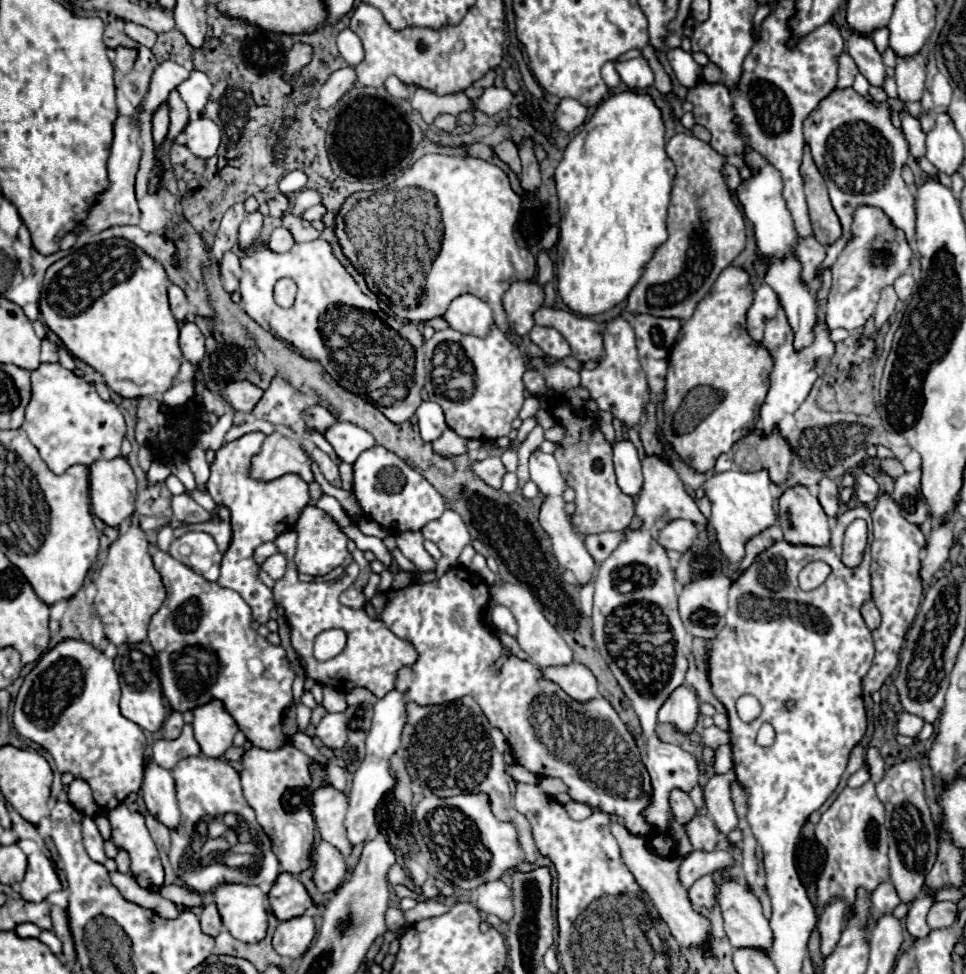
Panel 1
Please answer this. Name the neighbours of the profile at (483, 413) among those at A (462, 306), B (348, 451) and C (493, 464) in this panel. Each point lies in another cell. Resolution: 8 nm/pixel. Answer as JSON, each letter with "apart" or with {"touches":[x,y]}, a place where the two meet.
{"A":{"touches":[471,334]},"B":"apart","C":"apart"}

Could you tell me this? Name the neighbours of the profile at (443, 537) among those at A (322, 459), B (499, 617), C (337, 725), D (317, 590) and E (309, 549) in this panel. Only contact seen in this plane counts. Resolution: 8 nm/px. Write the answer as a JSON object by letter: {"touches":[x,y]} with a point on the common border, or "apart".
{"A":"apart","B":"apart","C":"apart","D":"apart","E":"apart"}

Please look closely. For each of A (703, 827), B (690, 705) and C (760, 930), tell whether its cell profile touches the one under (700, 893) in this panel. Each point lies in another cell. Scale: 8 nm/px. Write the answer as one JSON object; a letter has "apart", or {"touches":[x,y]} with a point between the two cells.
{"A":"apart","B":"apart","C":{"touches":[717,894]}}

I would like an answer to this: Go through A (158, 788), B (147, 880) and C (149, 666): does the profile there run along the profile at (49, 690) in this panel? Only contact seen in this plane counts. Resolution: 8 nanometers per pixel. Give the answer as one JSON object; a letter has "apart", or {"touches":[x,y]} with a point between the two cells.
{"A":{"touches":[142,776]},"B":{"touches":[116,807]},"C":{"touches":[119,699]}}

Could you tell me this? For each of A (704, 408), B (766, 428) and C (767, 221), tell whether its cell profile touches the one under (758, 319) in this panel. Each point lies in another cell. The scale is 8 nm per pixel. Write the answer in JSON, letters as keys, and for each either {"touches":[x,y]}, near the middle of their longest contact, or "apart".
{"A":{"touches":[745,322]},"B":{"touches":[766,322]},"C":{"touches":[772,291]}}

